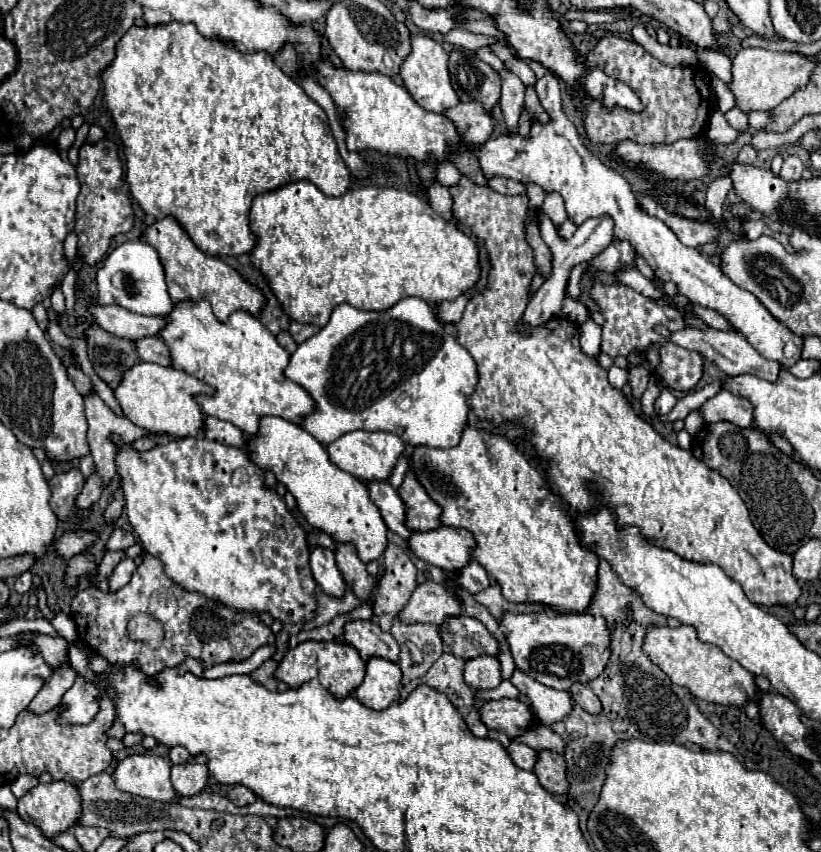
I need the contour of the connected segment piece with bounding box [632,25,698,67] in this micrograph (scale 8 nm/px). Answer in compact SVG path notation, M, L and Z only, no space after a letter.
M636 25L632 29L632 39L636 43L640 43L648 53L652 53L658 61L662 61L666 65L672 65L672 67L678 67L678 65L696 67L698 65L696 51L692 47L686 47L686 45L678 45L678 47L662 45L654 37L650 37L642 25Z

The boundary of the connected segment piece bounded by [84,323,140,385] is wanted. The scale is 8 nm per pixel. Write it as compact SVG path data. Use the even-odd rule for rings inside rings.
M94 323L84 329L84 337L88 345L88 359L100 379L104 379L108 385L116 385L122 371L140 363L136 347L130 339L116 337Z

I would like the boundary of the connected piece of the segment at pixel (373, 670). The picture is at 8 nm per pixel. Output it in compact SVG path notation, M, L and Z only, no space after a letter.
M382 657L368 659L364 681L354 693L368 709L386 709L400 697L400 667Z

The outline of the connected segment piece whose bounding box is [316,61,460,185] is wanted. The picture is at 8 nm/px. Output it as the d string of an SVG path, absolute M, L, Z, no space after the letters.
M326 61L316 63L316 81L332 95L340 113L346 113L342 127L346 131L346 147L350 153L364 149L376 149L386 155L414 157L418 161L418 173L424 185L432 185L436 179L434 167L426 165L426 157L432 155L444 161L446 145L460 149L456 129L444 115L422 109L406 91L382 73L354 73L348 69L336 69Z

